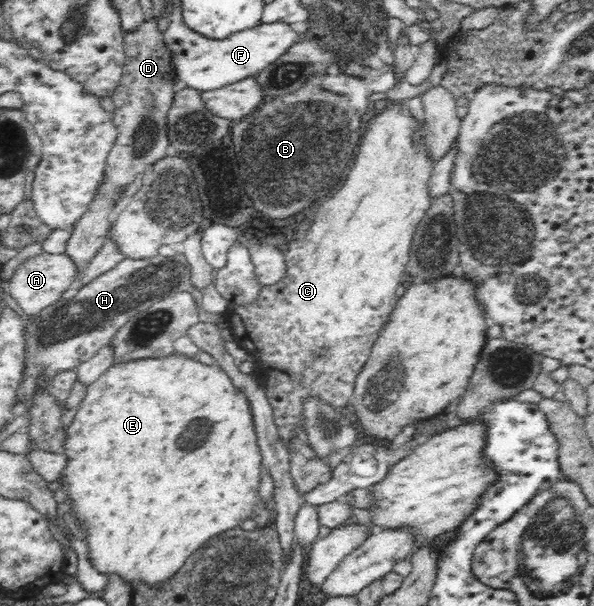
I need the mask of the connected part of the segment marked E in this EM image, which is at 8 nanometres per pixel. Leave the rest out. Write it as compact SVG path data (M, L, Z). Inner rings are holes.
M177 352L158 358L140 358L130 362L113 364L98 380L86 387L85 397L77 407L72 423L66 428L67 437L63 446L66 455L66 468L62 470L61 488L68 498L72 514L80 522L80 528L86 534L87 559L100 574L118 574L122 580L134 584L144 582L148 586L160 586L172 576L213 536L238 527L250 518L259 499L258 489L261 481L262 455L257 445L257 436L253 425L253 416L246 395L238 390L230 380L230 375L217 364L204 365L195 358L184 357Z

